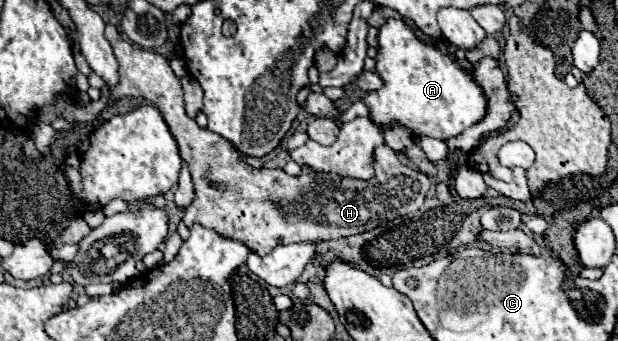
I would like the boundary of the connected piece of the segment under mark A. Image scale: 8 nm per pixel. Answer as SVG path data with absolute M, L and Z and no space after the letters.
M385 18L377 42L375 74L383 80L383 86L361 98L369 108L369 120L373 124L381 128L399 124L407 128L413 138L429 136L449 140L487 116L487 96L473 74L461 68L457 58L451 56L457 52L451 42L419 38L415 30L399 18Z

